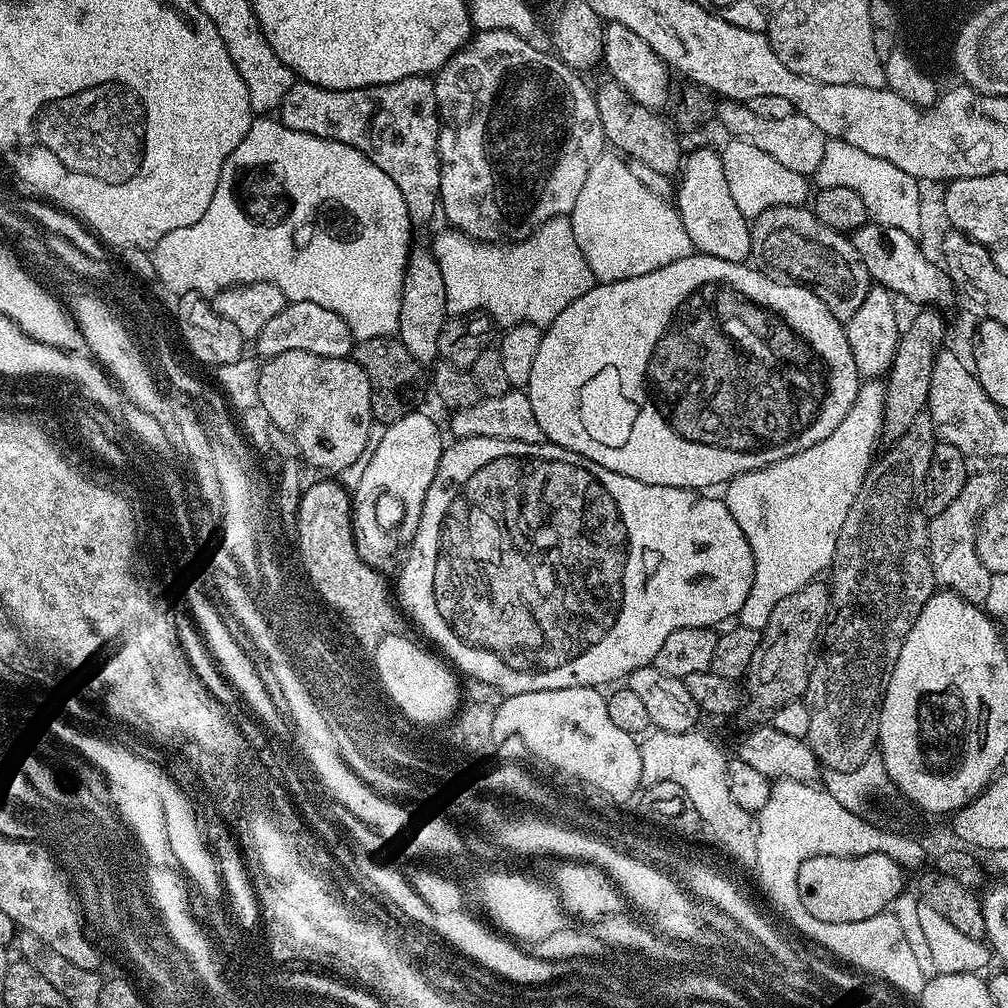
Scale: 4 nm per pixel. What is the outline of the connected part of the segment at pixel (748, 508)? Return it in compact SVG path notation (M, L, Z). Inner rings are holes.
M865 379L846 418L842 418L842 422L838 422L836 429L822 438L822 442L814 442L810 450L798 450L798 454L790 454L790 458L782 458L735 476L723 489L724 505L730 514L734 514L734 522L742 526L742 534L746 534L746 542L750 542L750 550L754 554L754 582L750 586L750 594L746 594L746 602L742 602L739 627L763 630L774 606L778 606L782 598L813 583L819 577L816 575L831 565L842 522L846 522L846 514L850 514L850 506L854 506L854 498L881 447L880 440L884 436L884 387L879 379Z

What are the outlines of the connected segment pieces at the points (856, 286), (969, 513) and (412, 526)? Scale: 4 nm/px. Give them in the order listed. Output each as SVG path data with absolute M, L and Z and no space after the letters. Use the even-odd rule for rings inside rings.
M774 206L751 221L752 251L760 255L769 269L783 274L797 284L810 288L812 293L842 322L848 321L862 306L870 287L870 277L858 250L854 250L851 239L843 232L835 232L826 226L811 207ZM780 271L780 272L779 272ZM788 275L788 276L787 276Z
M976 472L969 475L962 486L962 494L942 510L942 514L928 521L928 553L934 578L941 589L956 592L963 600L983 605L990 587L992 572L982 566L976 549L976 527L980 525L980 515L1000 496L1002 485L996 472Z
M424 410L406 414L406 418L398 418L398 422L388 425L378 450L367 463L362 482L354 491L354 538L358 554L372 568L388 570L392 564L391 556L400 547L411 545L426 502L426 490L430 490L430 482L434 482L445 447L446 439L439 426Z

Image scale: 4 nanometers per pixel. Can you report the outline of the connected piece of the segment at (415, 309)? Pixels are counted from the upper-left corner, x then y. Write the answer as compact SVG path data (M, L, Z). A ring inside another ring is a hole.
M415 247L409 253L408 265L404 271L404 285L402 286L402 310L400 311L400 327L398 338L410 354L425 366L437 363L438 334L442 334L442 326L448 319L448 287L440 269L439 259L434 255L431 247Z

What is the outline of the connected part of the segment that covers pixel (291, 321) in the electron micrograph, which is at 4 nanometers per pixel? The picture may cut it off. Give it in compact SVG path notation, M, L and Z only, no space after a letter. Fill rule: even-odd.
M318 302L285 303L282 314L278 314L262 326L254 338L255 355L260 358L286 354L286 350L306 350L306 354L322 354L322 358L351 357L354 337L350 326L334 310L318 306Z

